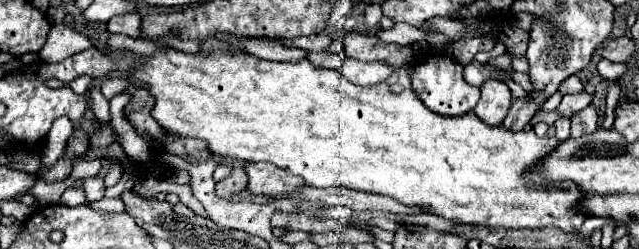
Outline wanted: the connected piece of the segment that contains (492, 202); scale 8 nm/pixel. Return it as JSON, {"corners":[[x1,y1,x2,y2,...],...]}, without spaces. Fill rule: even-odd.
{"corners":[[159,50,153,56,145,58,143,66,135,66,131,80,147,82,151,88,149,92,155,96,155,106,151,110,151,116,161,124,163,130,179,132,181,136,189,138,201,138,209,144,209,150,219,156,231,156,239,158,245,162,271,162,283,170,287,170,293,176,301,176,309,186,315,188,331,188,331,186,347,186,353,190,363,190,363,192,375,192,375,194,387,194,397,198,401,204,407,206,429,206,433,214,449,218,449,220,459,220,463,224,485,224,493,228,547,228,547,226,557,226,563,232,579,232,581,224,587,220,587,214,579,212,575,206,583,200,583,194,575,190,571,182,561,182,557,190,543,192,527,186,527,180,523,178,525,170,533,164,537,164,545,154,553,150,553,146,559,144,555,136,545,136,539,138,533,130,521,130,521,132,509,132,503,126,489,126,481,122,473,112,459,116,459,118,449,118,449,116,439,116,431,112,415,94,411,88,411,66,403,66,403,70,393,72,387,80,375,86,357,86,347,82,339,70,327,70,327,68,315,68,309,60,301,60,297,64,293,62,271,62,271,60,261,60,253,54,231,54,231,52,213,52,209,56,203,54,185,54,181,50]]}

